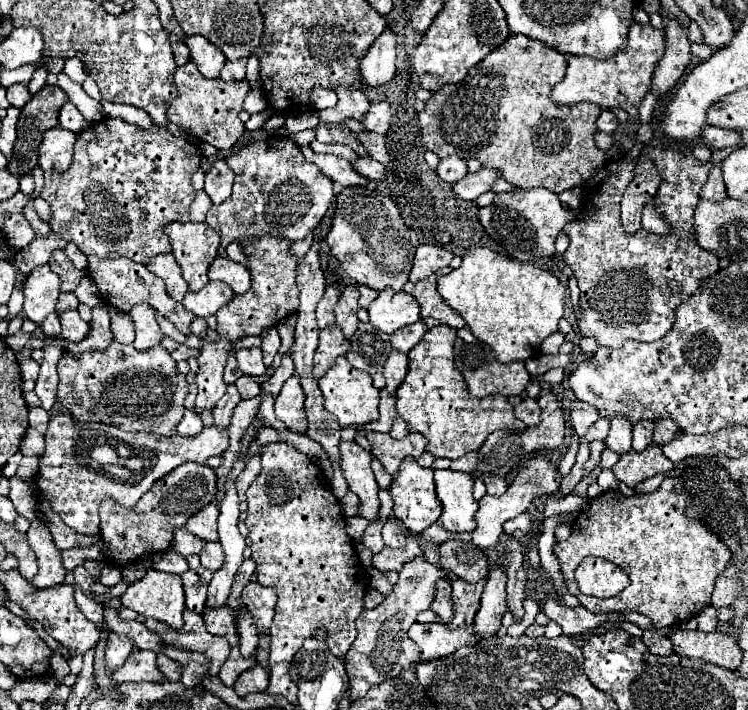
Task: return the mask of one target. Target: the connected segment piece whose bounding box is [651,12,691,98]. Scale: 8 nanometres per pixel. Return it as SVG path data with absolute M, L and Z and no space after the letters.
M661 12L661 18L665 22L665 54L659 60L655 74L653 74L653 92L661 98L663 94L669 92L671 86L683 76L689 60L691 60L691 50L689 50L689 40L687 40L687 30L683 30L675 20L669 20L665 12Z

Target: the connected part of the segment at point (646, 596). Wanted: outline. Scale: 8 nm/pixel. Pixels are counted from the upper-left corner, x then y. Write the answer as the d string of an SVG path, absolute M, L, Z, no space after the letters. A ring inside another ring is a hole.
M665 478L651 494L627 498L621 492L603 492L593 498L573 520L577 522L575 532L567 540L557 542L553 548L561 562L567 590L593 614L635 610L649 616L657 630L699 614L705 606L709 606L715 578L727 568L731 552L713 532L699 524L699 520L689 520L685 516L685 504L687 496L683 492L683 484L675 478ZM585 556L601 556L615 562L627 572L631 586L627 586L619 596L607 600L583 598L573 572Z

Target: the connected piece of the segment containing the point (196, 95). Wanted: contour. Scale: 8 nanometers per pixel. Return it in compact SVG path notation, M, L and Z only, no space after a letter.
M189 60L187 64L177 66L175 86L179 94L175 100L169 102L167 118L181 130L197 136L199 140L215 148L231 148L245 132L245 126L239 120L239 112L243 110L243 100L251 88L247 80L223 82L221 78L203 78L201 72L195 68L195 62Z

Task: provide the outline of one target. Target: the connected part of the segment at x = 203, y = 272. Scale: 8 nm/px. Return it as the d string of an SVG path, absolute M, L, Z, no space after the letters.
M171 222L165 232L171 238L173 256L181 266L189 290L201 290L209 282L207 270L217 256L219 234L205 222Z

